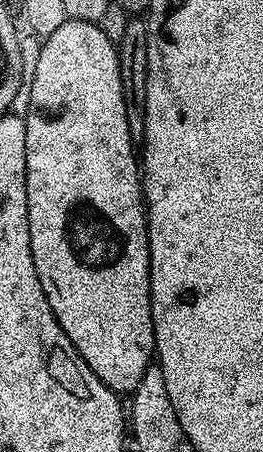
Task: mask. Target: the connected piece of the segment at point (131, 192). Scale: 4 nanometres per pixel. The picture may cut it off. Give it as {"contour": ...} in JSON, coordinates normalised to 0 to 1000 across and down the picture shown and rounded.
{"contour":[[[255,40],[209,71],[160,86],[148,104],[148,124],[141,128],[141,150],[133,153],[125,177],[110,184],[110,199],[118,199],[118,228],[103,235],[103,252],[95,250],[95,389],[103,392],[110,531],[125,549],[125,584],[141,593],[141,611],[156,619],[156,637],[186,664],[186,681],[202,681],[202,690],[217,699],[217,717],[232,717],[247,743],[262,743],[262,752],[293,770],[300,790],[323,796],[323,805],[338,816],[346,816],[418,863],[433,863],[437,869],[456,876],[483,876],[513,865],[521,850],[536,850],[536,832],[551,832],[563,810],[578,808],[589,779],[589,728],[582,726],[582,699],[574,697],[574,569],[567,566],[567,540],[559,538],[559,478],[551,471],[551,449],[544,445],[536,367],[521,356],[521,332],[494,301],[490,268],[479,265],[475,212],[464,208],[460,153],[449,150],[441,95],[422,93],[414,80],[399,80],[399,71],[373,53],[327,49],[308,42]]]}

